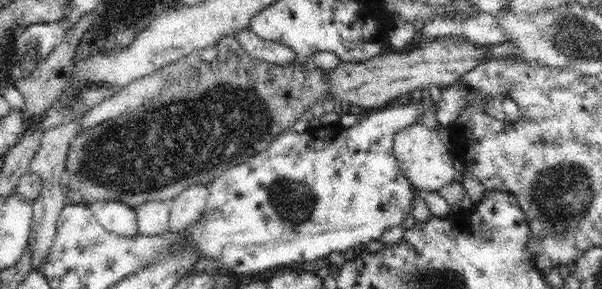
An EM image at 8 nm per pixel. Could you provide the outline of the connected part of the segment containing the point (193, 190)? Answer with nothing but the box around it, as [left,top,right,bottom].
[169,185,210,231]

